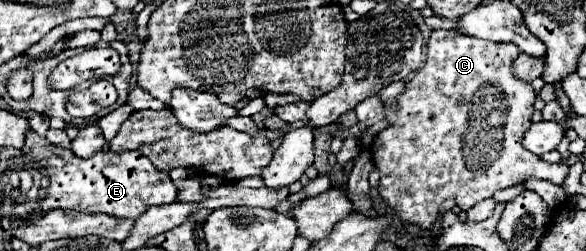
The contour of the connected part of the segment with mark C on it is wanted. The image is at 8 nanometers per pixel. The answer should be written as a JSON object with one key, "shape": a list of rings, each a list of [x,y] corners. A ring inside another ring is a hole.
{"shape":[[[433,30],[431,32],[431,38],[427,42],[427,60],[425,60],[425,66],[411,78],[405,82],[405,90],[403,94],[399,94],[395,98],[395,106],[385,106],[383,112],[385,112],[385,120],[387,120],[387,128],[383,128],[375,138],[373,138],[373,144],[371,144],[371,156],[373,156],[373,164],[377,166],[377,170],[381,172],[381,180],[379,180],[379,194],[385,198],[385,202],[397,210],[397,216],[401,218],[401,222],[411,222],[411,224],[417,224],[419,228],[427,230],[435,224],[437,216],[439,216],[439,206],[447,200],[447,198],[453,198],[457,208],[459,210],[469,210],[471,206],[475,206],[477,202],[481,200],[487,200],[491,198],[497,190],[503,190],[503,188],[509,188],[509,186],[515,186],[527,178],[541,178],[541,180],[549,180],[553,184],[563,184],[565,176],[569,174],[569,168],[563,164],[563,162],[545,162],[541,160],[537,154],[529,152],[523,144],[521,144],[521,136],[527,132],[527,128],[531,128],[531,114],[533,114],[533,102],[535,102],[535,92],[531,88],[531,84],[527,82],[521,82],[517,80],[513,74],[511,74],[511,62],[517,58],[519,54],[519,48],[515,44],[497,44],[497,42],[489,42],[489,40],[481,40],[481,38],[475,38],[475,36],[461,36],[461,32],[455,32],[455,30]]]}

